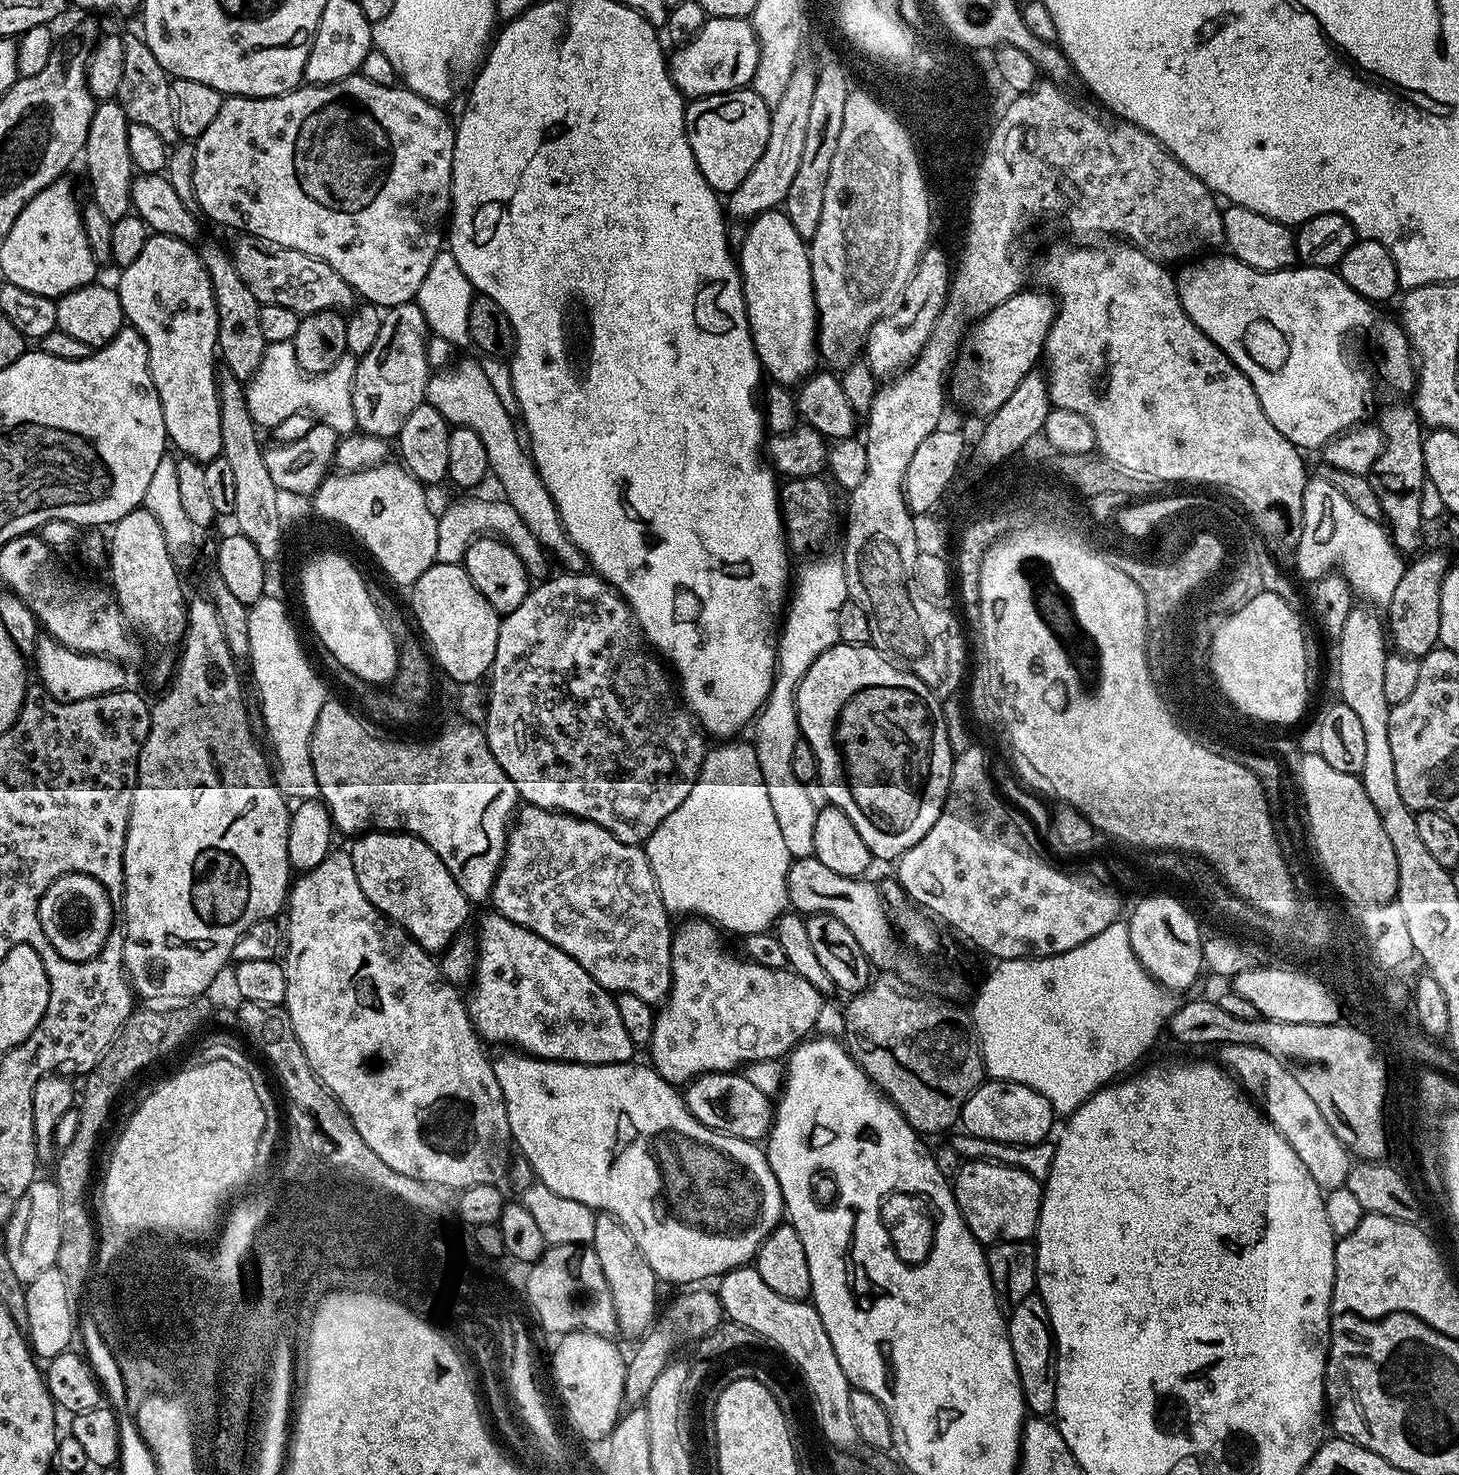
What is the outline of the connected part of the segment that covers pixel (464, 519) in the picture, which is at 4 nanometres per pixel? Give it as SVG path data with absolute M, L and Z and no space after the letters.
M456 500L438 516L438 554L436 562L440 564L459 564L463 561L464 552L481 536L494 536L504 541L522 558L523 566L529 577L534 580L545 579L548 575L546 549L534 538L526 522L518 515L518 510L507 502L496 500Z

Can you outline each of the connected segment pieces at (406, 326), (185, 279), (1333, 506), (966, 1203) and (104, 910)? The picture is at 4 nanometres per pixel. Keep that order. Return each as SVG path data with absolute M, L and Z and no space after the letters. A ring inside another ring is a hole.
M414 302L399 304L387 309L383 313L382 330L378 330L378 338L374 346L366 350L364 356L355 361L354 371L351 373L350 400L352 396L352 416L361 433L365 436L377 436L386 441L399 437L402 426L406 426L406 418L418 410L418 406L425 403L428 394L430 367L428 364L428 350L430 333L428 323L422 310Z
M159 234L149 235L146 246L142 246L142 254L138 254L138 258L134 258L134 262L130 262L130 266L126 266L119 273L120 284L118 283L118 291L120 293L120 301L122 302L122 310L124 311L124 319L131 327L135 328L136 333L146 342L146 350L148 351L148 369L152 375L154 386L158 390L158 398L162 402L162 418L166 422L166 434L168 435L171 447L177 448L180 456L188 456L191 460L199 460L207 462L214 459L215 456L221 455L222 437L221 437L221 415L219 414L219 386L217 384L218 375L218 310L214 302L214 290L210 282L210 276L206 270L204 263L200 261L200 253L187 240L179 240L173 236L161 236Z
M1326 478L1320 480L1309 479L1304 490L1304 525L1300 531L1300 539L1296 541L1294 549L1296 555L1296 572L1304 579L1304 582L1311 582L1322 578L1333 570L1339 569L1348 580L1348 585L1358 590L1368 600L1380 600L1386 602L1394 594L1394 586L1402 579L1406 567L1405 557L1392 545L1391 535L1383 523L1374 520L1365 520L1358 514L1356 507L1345 498L1337 488ZM1364 532L1372 532L1372 544L1364 548L1360 539Z
M969 1160L961 1163L958 1174L951 1181L950 1191L956 1199L956 1210L964 1220L964 1227L981 1245L991 1246L1002 1242L1031 1241L1036 1234L1036 1223L1040 1217L1041 1181L1030 1174L1008 1164L991 1164L988 1160Z
M72 873L56 879L47 888L39 900L39 922L51 948L58 954L68 961L86 961L95 959L114 926L112 909L114 903L106 888L89 875Z

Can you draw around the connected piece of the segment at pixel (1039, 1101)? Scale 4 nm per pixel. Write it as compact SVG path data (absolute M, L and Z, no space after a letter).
M993 1080L977 1088L964 1104L960 1112L959 1123L964 1124L963 1131L970 1136L986 1138L999 1144L1043 1144L1052 1132L1054 1113L1050 1102L1038 1094L1038 1090L1030 1090L1025 1084L1015 1084L1009 1080Z

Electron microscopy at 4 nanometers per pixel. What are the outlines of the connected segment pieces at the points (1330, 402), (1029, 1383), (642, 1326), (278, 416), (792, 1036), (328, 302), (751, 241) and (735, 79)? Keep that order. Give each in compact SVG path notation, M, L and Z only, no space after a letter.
M1208 254L1203 258L1197 259L1195 262L1188 262L1183 265L1181 272L1175 273L1176 277L1176 293L1182 302L1182 306L1186 310L1186 314L1190 314L1190 318L1194 322L1194 326L1198 326L1198 330L1202 330L1202 334L1206 334L1214 341L1215 344L1223 352L1232 359L1238 366L1238 370L1242 370L1242 374L1246 374L1246 378L1254 386L1254 394L1258 394L1258 402L1262 402L1262 410L1266 414L1266 418L1270 418L1270 422L1275 428L1282 433L1291 444L1295 444L1301 450L1307 448L1323 449L1328 441L1335 436L1339 436L1341 432L1347 432L1348 429L1357 427L1365 419L1364 407L1372 400L1372 384L1368 381L1368 376L1364 373L1364 364L1360 361L1360 352L1354 345L1361 340L1374 355L1380 356L1380 372L1384 376L1392 379L1392 384L1398 391L1404 392L1413 387L1414 384L1414 353L1412 345L1408 343L1408 335L1404 333L1404 326L1400 323L1395 315L1387 316L1383 312L1383 307L1377 306L1373 301L1362 298L1362 294L1358 294L1358 290L1354 290L1350 286L1346 286L1344 279L1340 277L1339 271L1331 268L1310 268L1307 266L1293 266L1291 268L1283 268L1281 272L1259 272L1250 266L1246 266L1241 260L1236 259L1231 254L1223 254L1224 256L1216 256L1220 254Z
M1039 1295L1027 1296L1018 1302L1016 1308L1011 1309L1006 1320L1006 1343L1012 1347L1012 1362L1020 1375L1020 1395L1025 1409L1028 1408L1033 1417L1051 1417L1056 1411L1056 1342L1052 1339L1050 1314L1046 1306L1040 1301Z
M607 1214L596 1216L590 1247L598 1254L598 1262L602 1262L602 1274L606 1274L606 1282L610 1282L610 1294L616 1303L619 1327L628 1336L643 1337L658 1320L658 1281L654 1270L650 1270L650 1262L646 1262L642 1250L638 1250L638 1242L630 1238L630 1230L626 1230L626 1226Z
M292 341L274 342L264 350L264 357L258 370L247 381L246 393L249 412L253 422L261 429L270 430L278 426L290 414L307 412L317 421L335 421L336 411L340 408L340 399L345 399L346 388L335 380L332 372L324 372L320 376L309 376L298 366L298 358L294 354Z
M684 922L684 923L692 923L692 924L684 924L675 929L673 938L672 938L672 988L668 991L668 999L663 1001L662 1007L655 1013L656 1021L654 1022L654 1034L652 1035L652 1043L650 1045L650 1053L652 1052L652 1060L650 1059L651 1067L655 1068L657 1074L663 1078L666 1083L671 1084L673 1086L684 1086L687 1085L689 1080L694 1080L698 1076L704 1076L707 1072L730 1072L733 1070L743 1069L745 1065L750 1063L756 1063L759 1060L766 1059L774 1059L780 1060L781 1058L787 1057L788 1053L792 1051L793 1048L797 1046L797 1044L801 1043L813 1030L815 1026L816 1020L818 1020L818 1015L820 1013L820 1008L824 1003L824 997L818 990L814 989L814 986L810 984L810 982L806 981L796 972L791 970L777 970L775 968L767 968L766 966L762 966L761 964L755 964L754 961L741 958L739 960L738 957L735 956L732 952L727 952L724 949L724 940L725 937L722 935L721 929L717 928L715 924L711 922Z
M240 234L235 238L237 240L230 247L232 264L238 270L242 282L250 286L260 305L286 306L301 316L322 310L348 310L353 307L352 287L344 281L342 274L338 274L338 270L326 266L326 262L310 254L302 254L302 250L290 250L290 246L278 246L278 242L257 236Z
M783 210L762 212L747 225L744 244L738 249L738 267L761 369L781 386L799 385L818 368L818 317L809 245Z
M744 18L705 19L702 30L692 40L679 45L670 56L670 71L676 88L688 98L713 96L747 88L758 69L759 42L751 23Z

